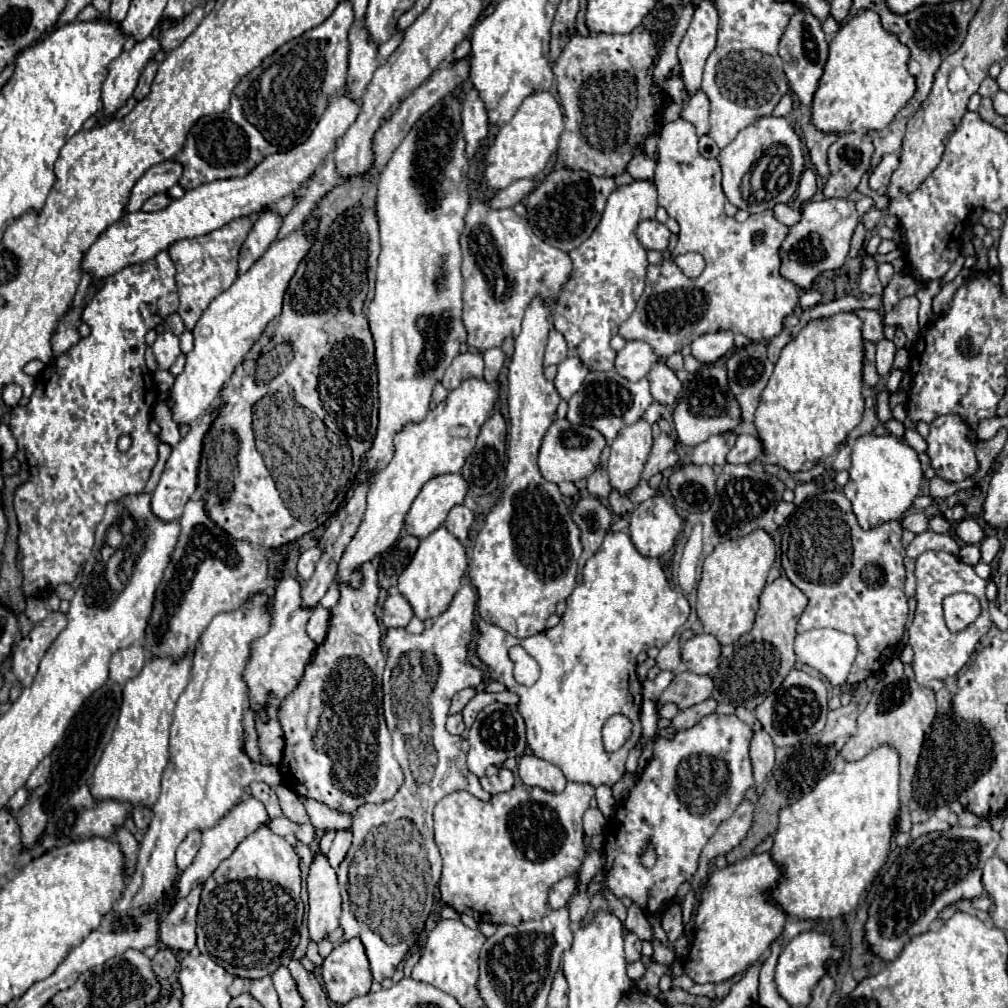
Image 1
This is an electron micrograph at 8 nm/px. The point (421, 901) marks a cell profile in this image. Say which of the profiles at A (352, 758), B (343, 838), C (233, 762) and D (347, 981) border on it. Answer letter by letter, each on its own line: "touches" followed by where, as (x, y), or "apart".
A: touches (373, 803)
B: touches (348, 849)
C: apart
D: touches (365, 953)

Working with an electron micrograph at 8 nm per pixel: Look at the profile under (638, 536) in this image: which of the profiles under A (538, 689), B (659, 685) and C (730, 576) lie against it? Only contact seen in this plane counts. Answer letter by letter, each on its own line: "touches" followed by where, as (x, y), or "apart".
A: touches (637, 549)
B: apart
C: apart

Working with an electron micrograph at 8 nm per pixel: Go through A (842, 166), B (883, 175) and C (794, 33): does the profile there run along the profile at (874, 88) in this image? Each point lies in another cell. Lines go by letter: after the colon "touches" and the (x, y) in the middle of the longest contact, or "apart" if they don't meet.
A: touches (853, 131)
B: apart
C: touches (822, 72)

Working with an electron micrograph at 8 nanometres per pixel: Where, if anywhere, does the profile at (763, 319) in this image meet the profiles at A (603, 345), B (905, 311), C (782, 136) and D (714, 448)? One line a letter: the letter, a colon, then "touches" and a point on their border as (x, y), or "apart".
A: touches (637, 300)
B: apart
C: touches (721, 180)
D: apart

